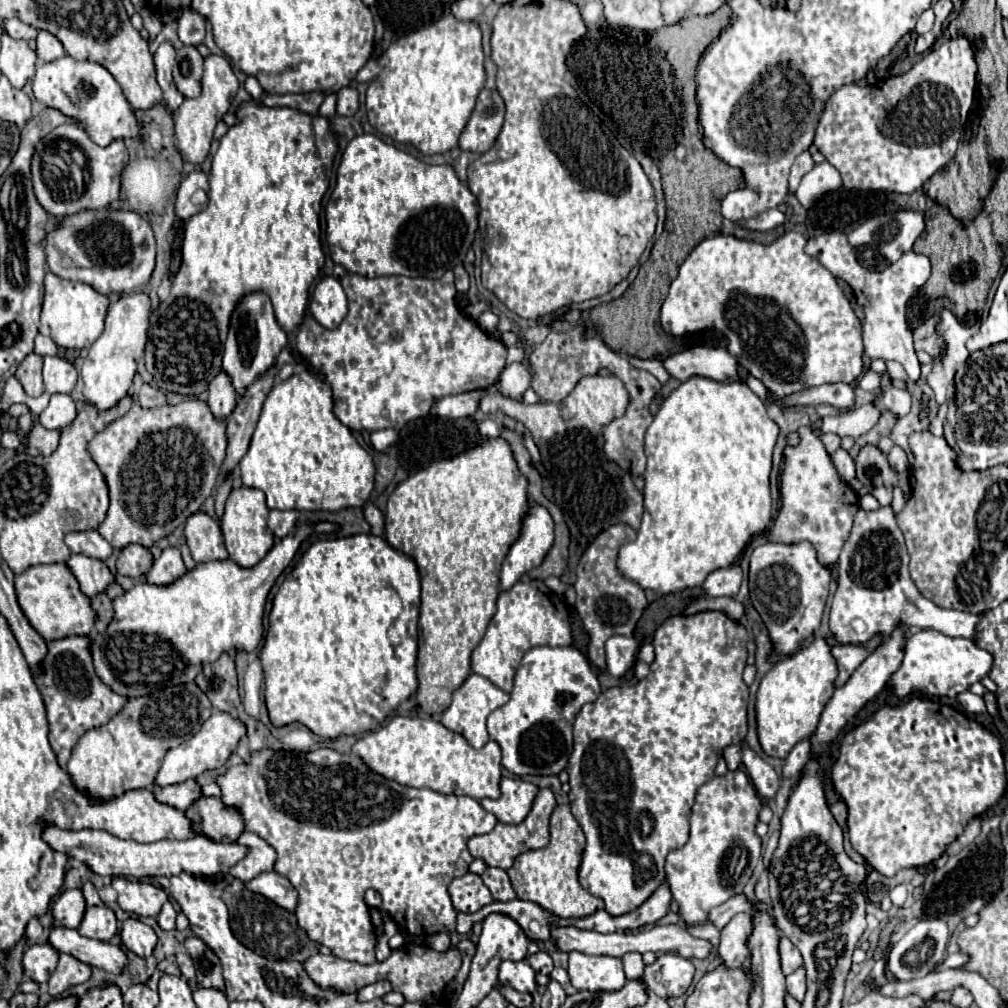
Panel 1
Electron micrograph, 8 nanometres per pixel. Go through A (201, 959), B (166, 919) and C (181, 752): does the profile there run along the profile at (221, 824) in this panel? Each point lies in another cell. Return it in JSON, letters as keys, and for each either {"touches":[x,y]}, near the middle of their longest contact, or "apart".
{"A":"apart","B":"apart","C":"apart"}

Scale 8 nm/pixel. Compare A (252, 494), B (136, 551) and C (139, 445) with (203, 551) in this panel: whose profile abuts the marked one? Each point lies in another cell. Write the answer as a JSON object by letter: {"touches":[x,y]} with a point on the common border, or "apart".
{"A":{"touches":[223,539]},"B":"apart","C":{"touches":[191,514]}}

